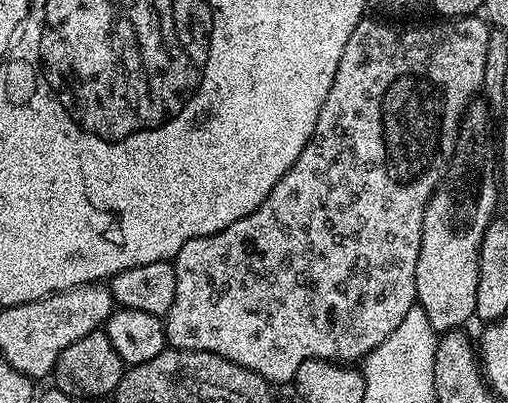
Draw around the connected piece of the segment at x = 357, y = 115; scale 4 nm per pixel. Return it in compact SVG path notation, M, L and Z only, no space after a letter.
M483 16L449 17L435 23L437 25L412 25L409 29L399 29L384 21L365 19L358 23L358 27L354 27L354 35L350 35L346 47L342 47L342 59L338 59L338 71L334 75L334 83L330 83L330 95L326 95L326 103L322 103L314 135L306 147L302 147L302 155L294 159L290 171L278 179L274 191L270 191L270 195L266 195L266 199L250 215L238 219L238 223L230 223L230 227L214 235L190 239L176 253L174 301L163 318L164 335L171 348L210 351L222 359L230 359L230 363L238 363L262 375L262 379L279 387L292 382L302 363L315 360L356 363L390 339L402 319L406 319L406 311L417 304L416 268L428 200L440 188L449 172L450 162L456 152L460 123L468 106L481 92L482 70L486 68L486 43L490 26Z

